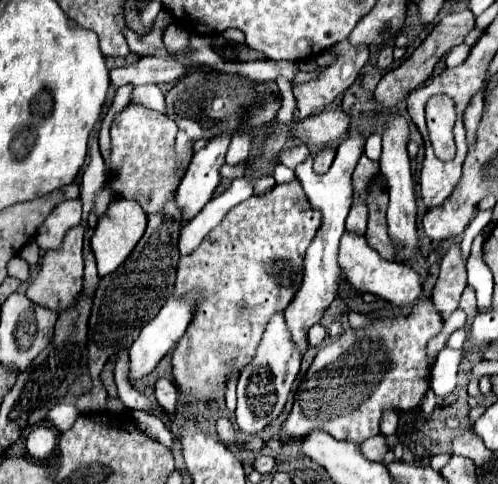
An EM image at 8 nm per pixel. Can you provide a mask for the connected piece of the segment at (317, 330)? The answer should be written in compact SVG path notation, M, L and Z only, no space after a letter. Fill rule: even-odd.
M314 324L308 332L308 344L310 346L320 346L324 342L324 338L326 338L326 328L322 324Z

